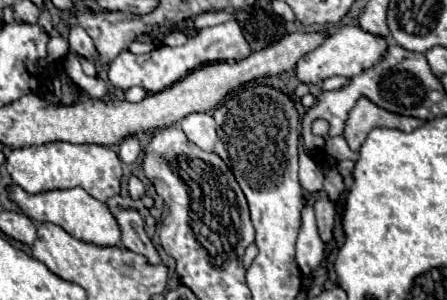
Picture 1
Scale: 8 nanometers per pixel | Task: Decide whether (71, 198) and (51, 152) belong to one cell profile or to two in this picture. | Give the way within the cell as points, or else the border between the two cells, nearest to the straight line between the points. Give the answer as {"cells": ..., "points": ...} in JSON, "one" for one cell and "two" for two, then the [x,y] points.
{"cells":"two","points":[[13,184],[21,187],[30,195],[37,195],[46,191],[82,187],[94,199],[106,202]]}

